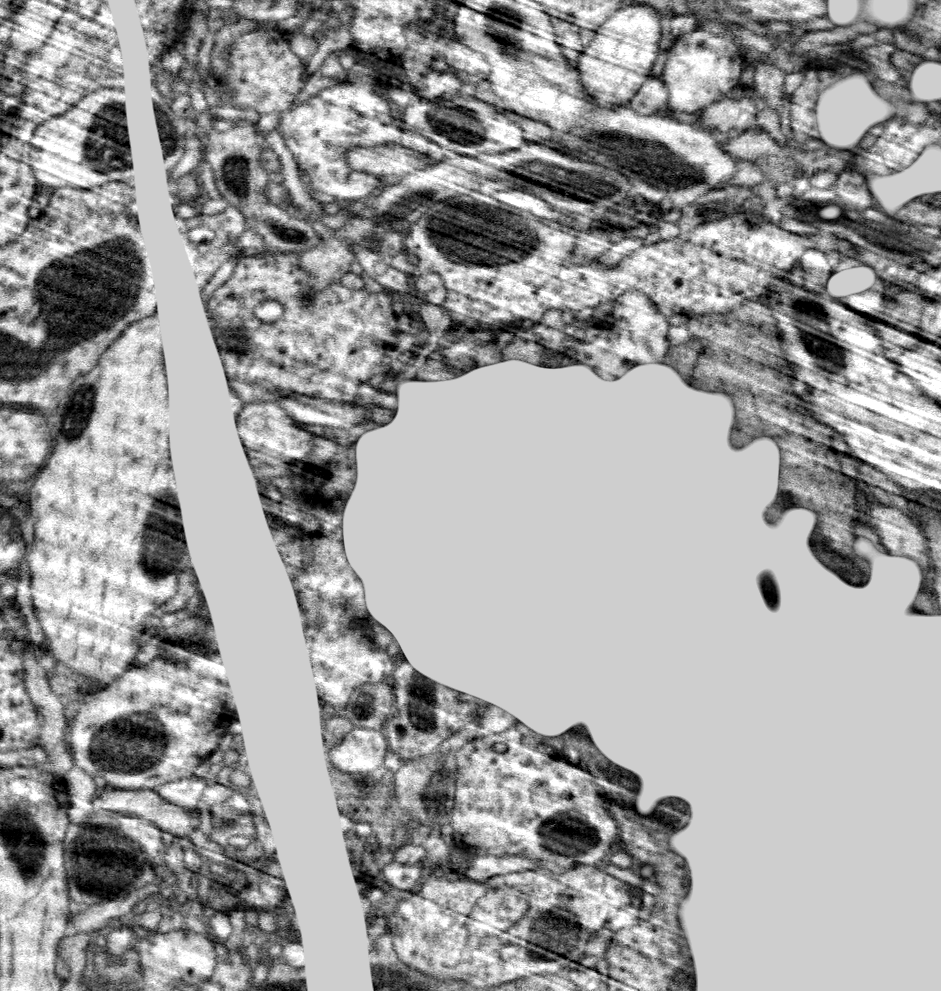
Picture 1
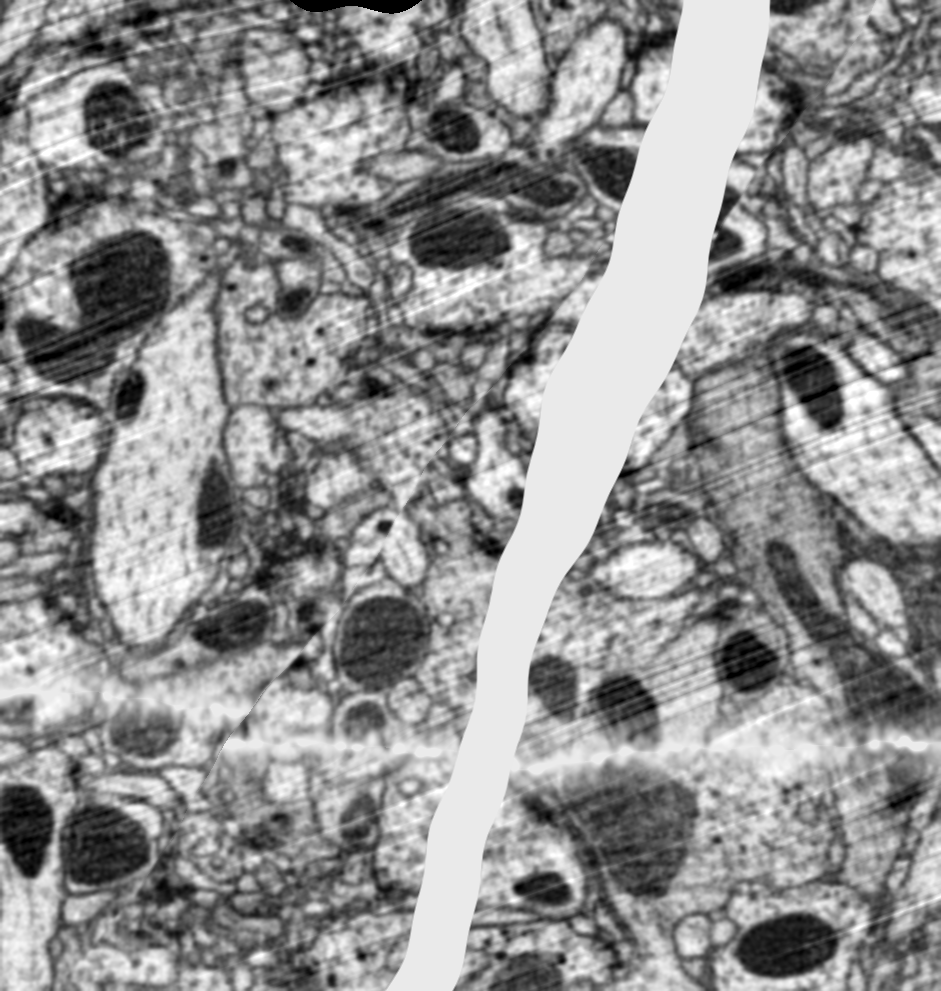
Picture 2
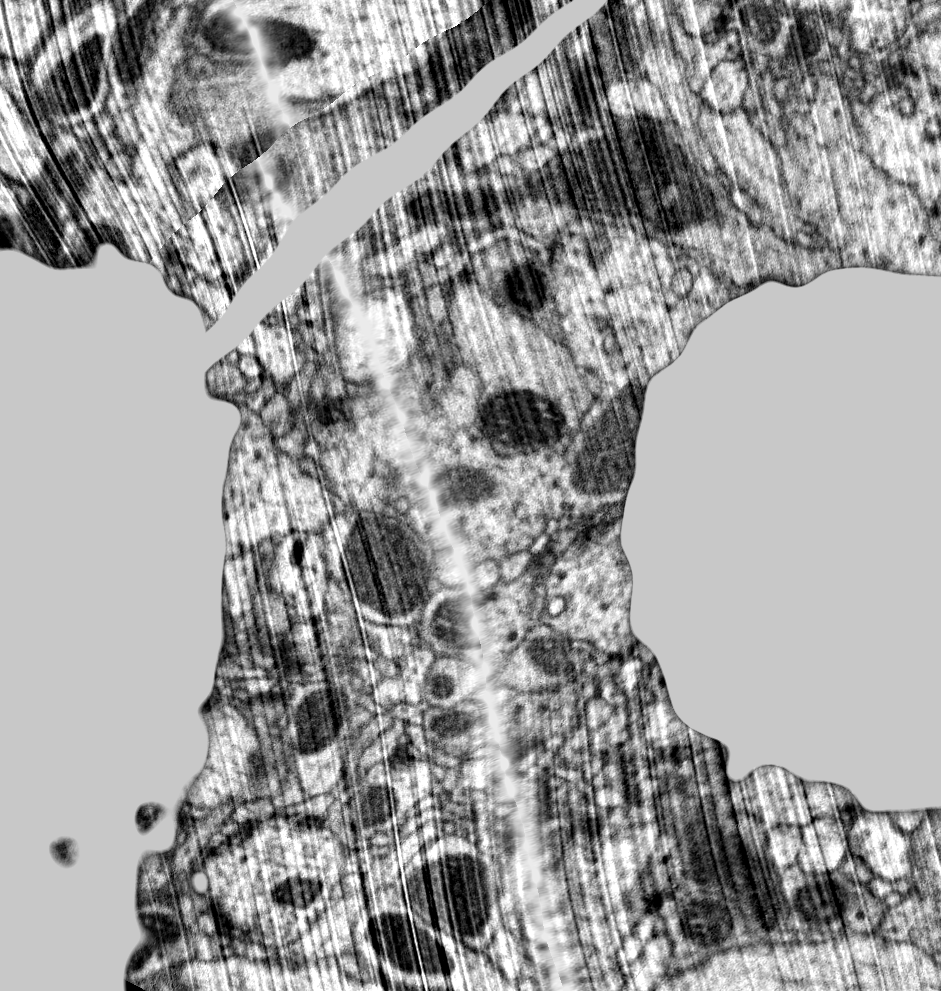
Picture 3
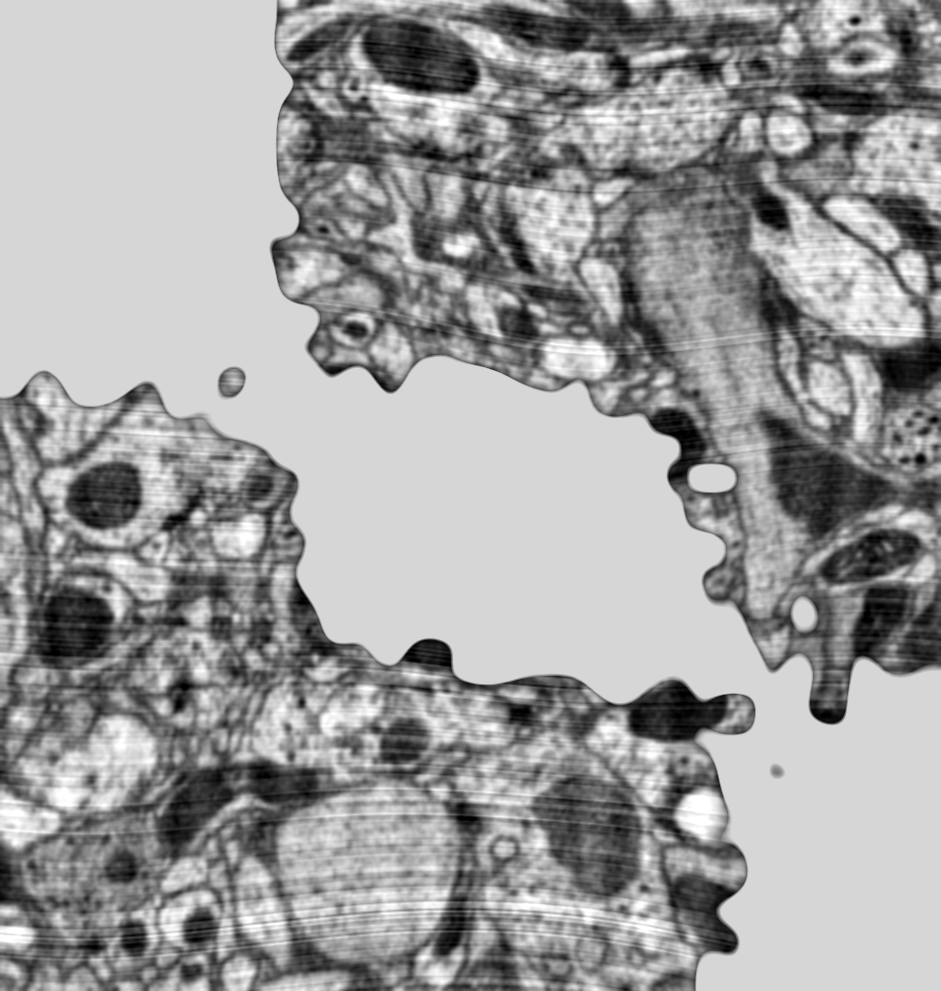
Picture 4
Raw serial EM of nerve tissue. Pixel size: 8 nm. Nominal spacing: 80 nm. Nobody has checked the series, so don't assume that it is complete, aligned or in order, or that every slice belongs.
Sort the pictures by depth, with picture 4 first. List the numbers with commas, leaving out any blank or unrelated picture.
4, 1, 2, 3

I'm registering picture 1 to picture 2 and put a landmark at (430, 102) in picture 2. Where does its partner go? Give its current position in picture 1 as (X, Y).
(427, 97)

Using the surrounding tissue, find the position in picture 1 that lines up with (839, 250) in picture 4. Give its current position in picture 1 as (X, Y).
(902, 400)

